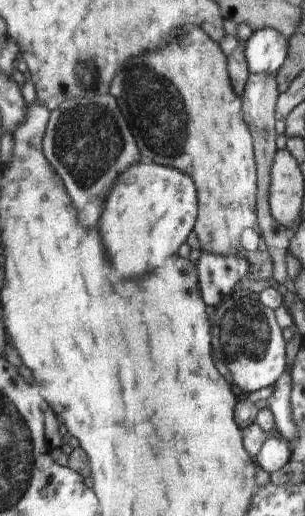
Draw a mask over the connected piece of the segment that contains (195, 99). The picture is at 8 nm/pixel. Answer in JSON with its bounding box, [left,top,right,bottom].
[111,23,273,281]

